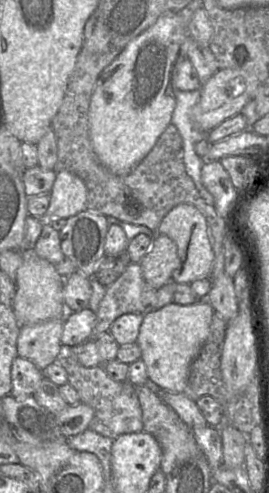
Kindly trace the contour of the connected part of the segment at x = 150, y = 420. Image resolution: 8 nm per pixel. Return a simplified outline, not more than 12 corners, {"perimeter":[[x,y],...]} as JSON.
{"perimeter":[[150,385],[136,386],[160,470],[203,455],[192,429]]}

